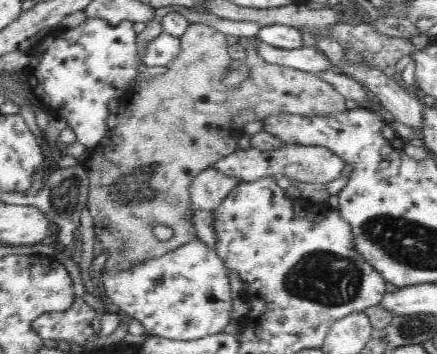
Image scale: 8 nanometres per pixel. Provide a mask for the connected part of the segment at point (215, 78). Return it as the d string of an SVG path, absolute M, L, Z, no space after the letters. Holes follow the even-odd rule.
M191 22L186 29L186 32L180 37L181 51L176 55L176 58L171 60L165 67L167 72L159 75L149 77L147 81L135 84L133 89L128 89L122 97L119 97L119 110L117 115L117 126L115 129L109 130L106 137L92 149L91 156L87 160L83 161L83 167L88 171L89 176L89 192L87 207L90 211L91 217L95 223L95 240L97 240L103 246L102 251L108 256L104 263L104 271L106 273L117 273L117 271L125 271L125 269L131 269L135 265L145 263L145 261L152 260L154 257L159 257L161 254L167 254L170 251L178 249L181 245L193 239L197 239L197 231L191 221L195 209L192 208L192 201L190 198L189 186L192 184L193 179L210 166L215 165L225 157L228 157L231 153L235 153L238 149L238 141L243 137L243 129L245 125L262 121L269 115L277 115L277 113L292 113L305 117L315 117L315 115L333 115L333 113L339 113L347 111L346 100L339 94L333 85L327 81L323 81L320 77L317 77L314 73L305 72L301 70L293 69L292 67L285 67L277 65L275 63L267 63L258 53L254 47L250 46L247 39L239 41L239 43L245 46L244 62L249 67L249 75L245 78L245 81L241 85L238 85L235 90L229 90L224 81L222 81L223 73L232 63L227 46L227 40L225 40L225 34L219 32L215 28L205 24ZM157 225L165 225L173 230L173 237L168 241L159 241L155 235L153 235L153 228Z

